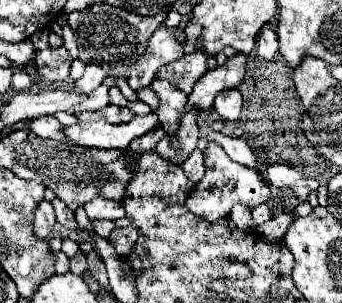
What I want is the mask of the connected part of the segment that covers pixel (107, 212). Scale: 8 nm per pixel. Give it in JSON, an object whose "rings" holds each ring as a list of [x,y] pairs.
{"rings":[[[97,198],[87,202],[85,204],[85,212],[89,216],[91,222],[97,222],[97,220],[115,220],[115,218],[123,218],[125,212],[123,212],[123,206],[121,204],[115,204],[107,198]]]}

